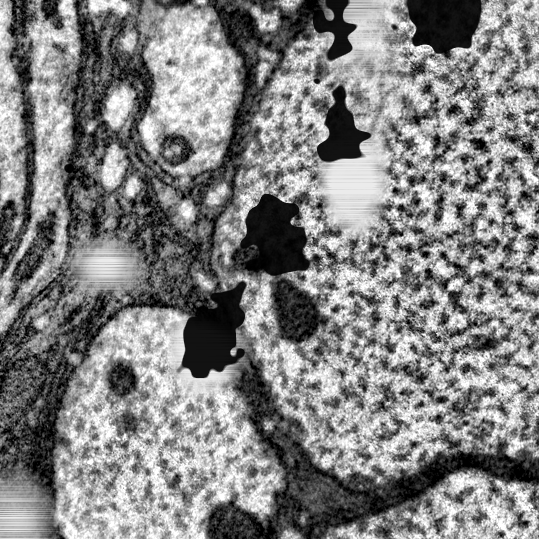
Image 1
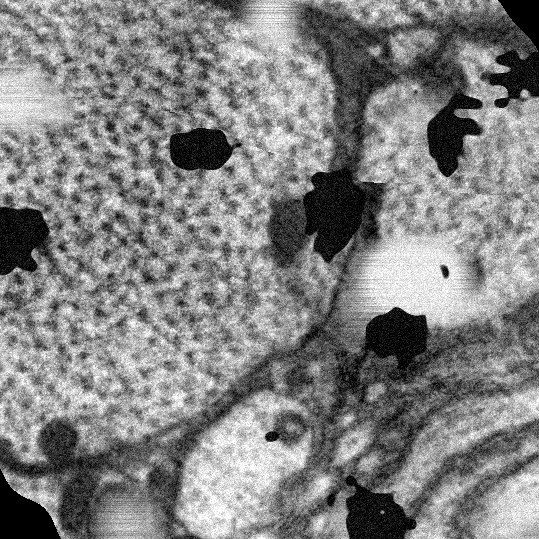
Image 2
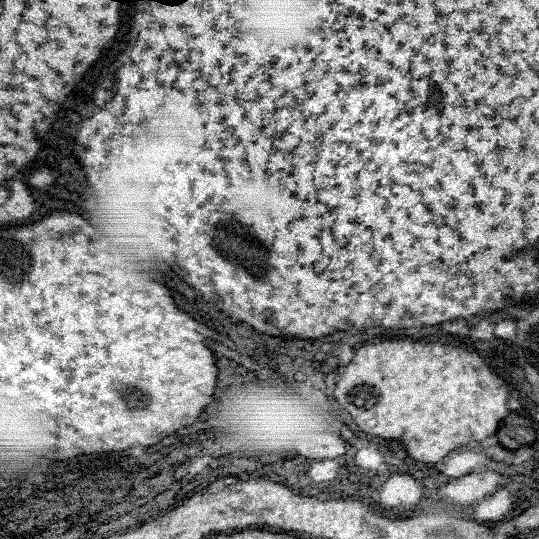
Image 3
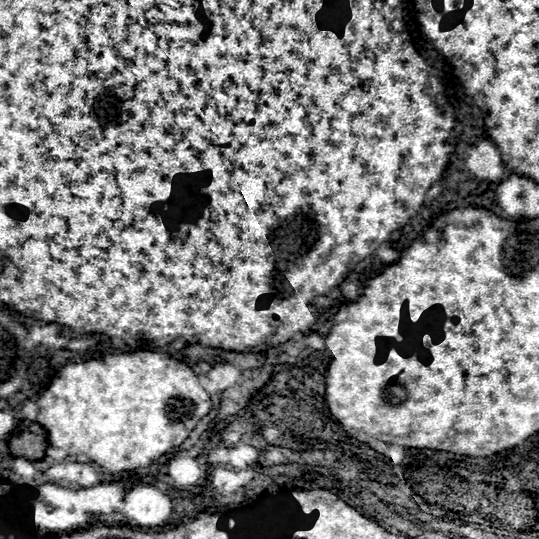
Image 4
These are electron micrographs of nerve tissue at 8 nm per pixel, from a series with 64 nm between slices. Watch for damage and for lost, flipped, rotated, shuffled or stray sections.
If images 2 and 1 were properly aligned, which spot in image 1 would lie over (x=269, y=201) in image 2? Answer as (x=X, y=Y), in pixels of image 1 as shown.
(x=324, y=317)

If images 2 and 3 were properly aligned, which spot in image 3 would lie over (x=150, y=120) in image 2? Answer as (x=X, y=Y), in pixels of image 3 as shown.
(x=273, y=67)

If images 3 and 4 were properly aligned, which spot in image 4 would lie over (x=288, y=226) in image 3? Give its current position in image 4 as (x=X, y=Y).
(x=256, y=235)

